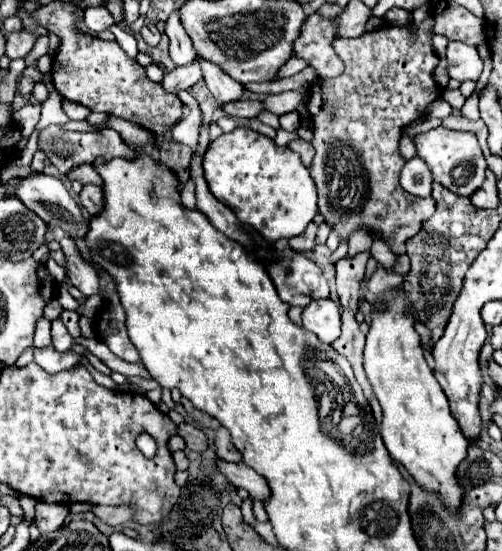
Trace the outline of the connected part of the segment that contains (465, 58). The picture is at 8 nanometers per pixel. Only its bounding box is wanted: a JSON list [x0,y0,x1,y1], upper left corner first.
[446,42,482,82]

